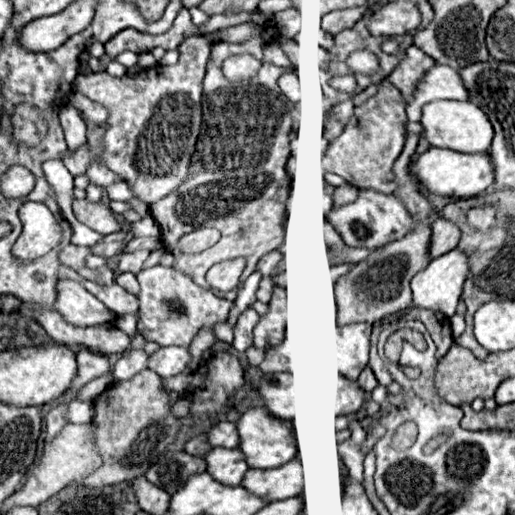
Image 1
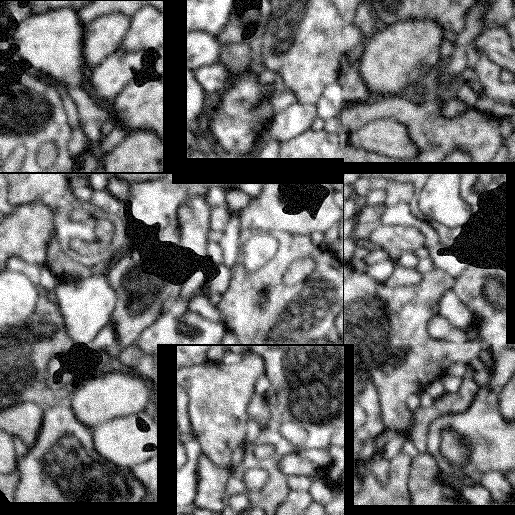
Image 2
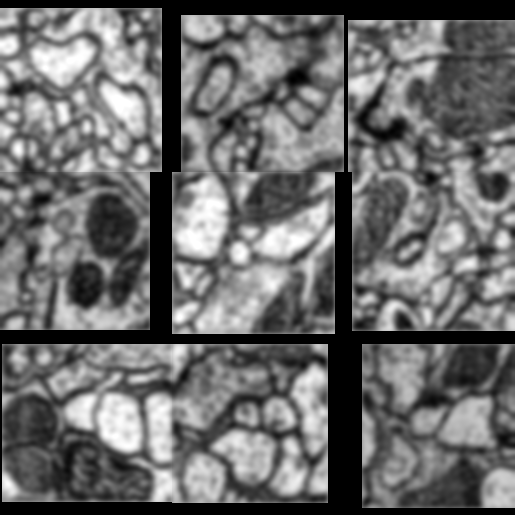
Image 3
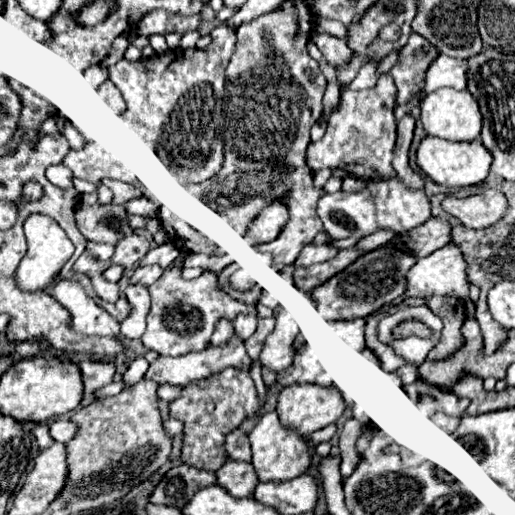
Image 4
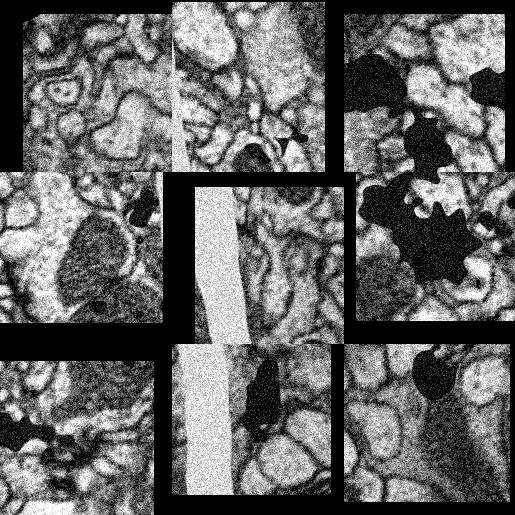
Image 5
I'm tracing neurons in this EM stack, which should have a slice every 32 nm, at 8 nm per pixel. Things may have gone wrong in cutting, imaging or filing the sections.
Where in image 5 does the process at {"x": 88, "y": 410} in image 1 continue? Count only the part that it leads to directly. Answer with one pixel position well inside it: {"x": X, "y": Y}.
{"x": 243, "y": 18}

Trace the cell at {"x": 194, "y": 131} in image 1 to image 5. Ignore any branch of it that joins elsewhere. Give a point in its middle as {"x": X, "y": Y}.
{"x": 69, "y": 253}

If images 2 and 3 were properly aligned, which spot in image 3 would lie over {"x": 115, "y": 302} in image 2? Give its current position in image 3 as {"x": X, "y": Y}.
{"x": 461, "y": 396}

